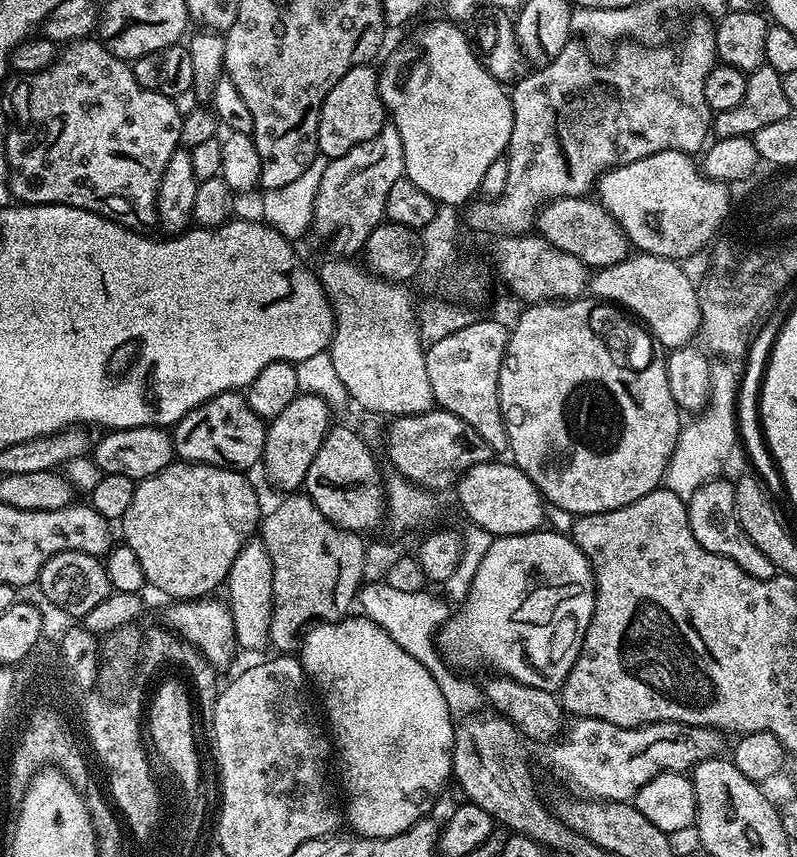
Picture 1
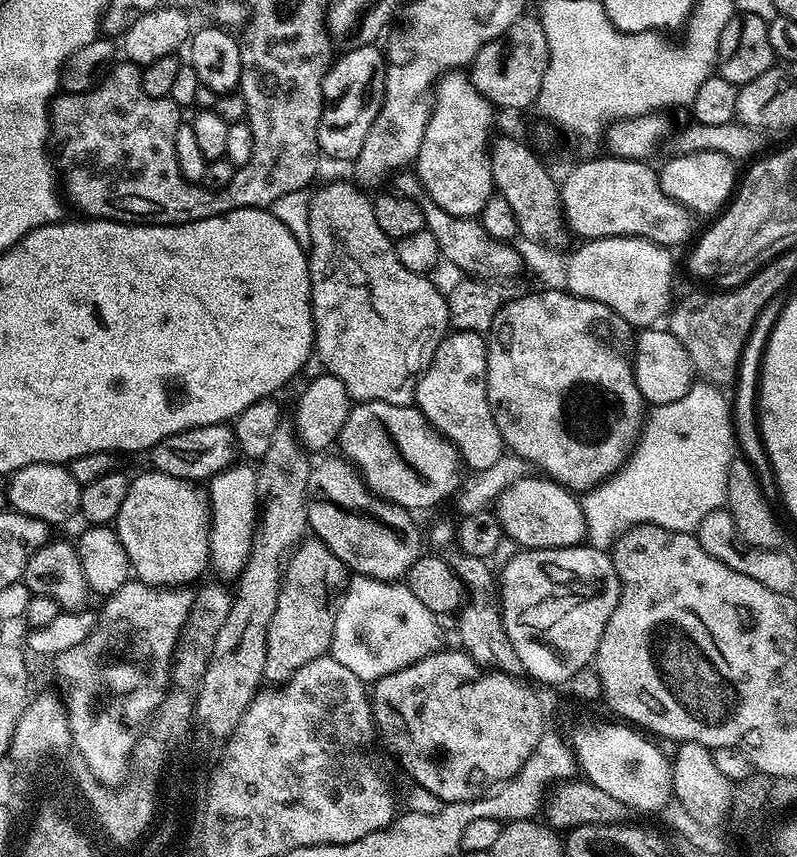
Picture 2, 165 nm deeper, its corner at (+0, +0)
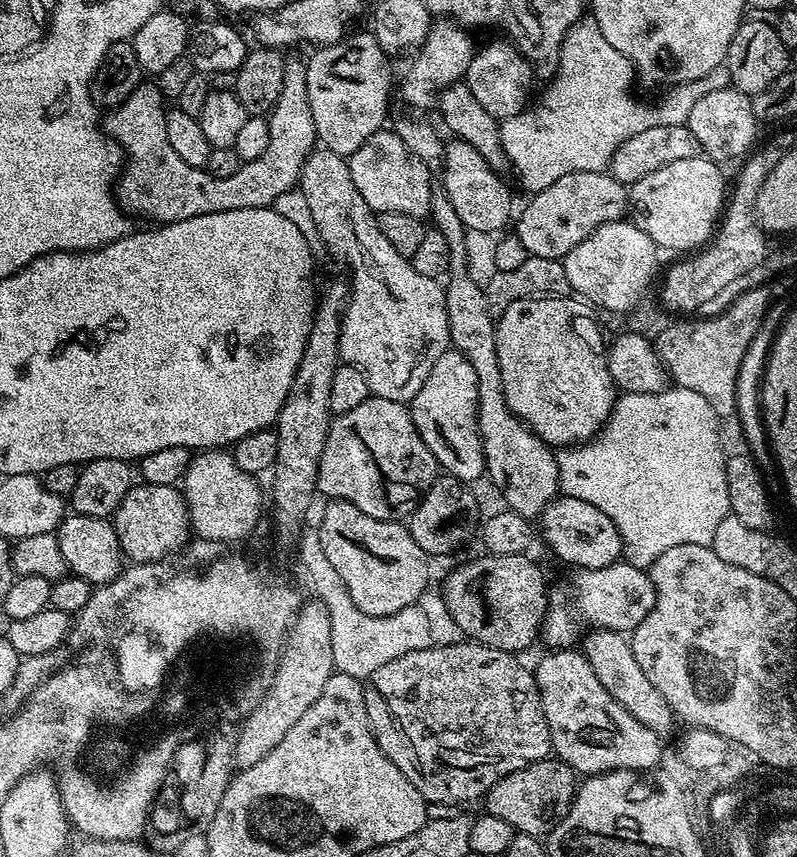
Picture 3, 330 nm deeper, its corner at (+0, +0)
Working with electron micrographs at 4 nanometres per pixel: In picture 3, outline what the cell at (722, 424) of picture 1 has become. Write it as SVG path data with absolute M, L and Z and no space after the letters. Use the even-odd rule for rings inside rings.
M669 386L663 392L625 392L616 401L612 417L591 440L564 446L555 453L559 491L598 506L615 522L624 543L623 559L635 568L648 569L670 546L711 545L718 522L730 515L730 490L726 490L726 451L720 445L721 417L694 390Z

